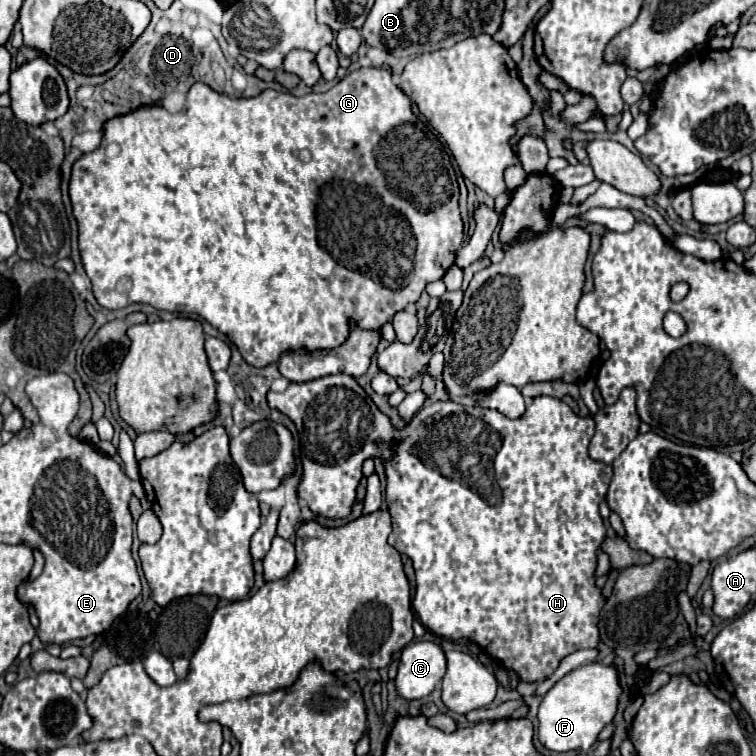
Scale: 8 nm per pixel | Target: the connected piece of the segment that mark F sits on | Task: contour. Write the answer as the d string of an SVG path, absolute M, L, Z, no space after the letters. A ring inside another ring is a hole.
M588 663L570 671L558 683L554 683L554 687L544 695L540 703L540 743L554 753L564 753L572 749L588 751L596 743L598 733L604 729L604 725L614 719L620 691L622 689L618 685L618 673L612 665Z

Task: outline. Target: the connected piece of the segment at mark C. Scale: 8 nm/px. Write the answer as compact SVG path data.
M414 641L404 647L398 675L394 679L396 693L406 699L422 699L434 691L446 673L444 651L432 641Z

